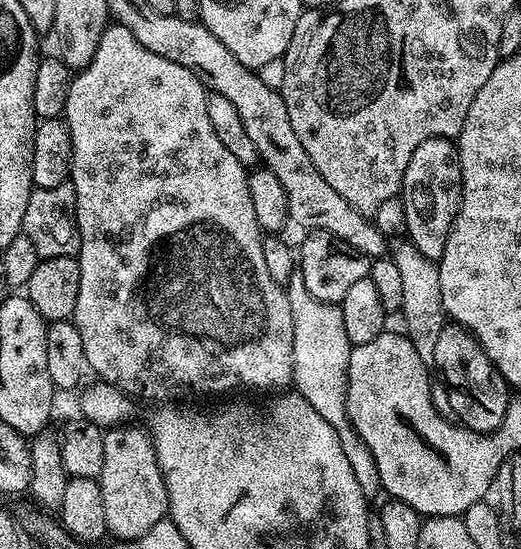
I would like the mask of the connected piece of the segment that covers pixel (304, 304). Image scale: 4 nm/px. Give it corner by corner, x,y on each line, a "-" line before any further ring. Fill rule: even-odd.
299,266
290,274
286,291
290,302
290,314
294,322
294,374
292,375
292,384
295,391
302,398
306,398
310,402
310,406
314,406
314,410
318,410
318,414
322,414
322,418
326,418
326,422
330,422
330,426
334,426
334,434
338,434
338,440
342,442
342,450
354,470
354,479
357,480
358,486
362,486
362,494
369,498
375,497
375,492
379,493
381,491
378,466
374,466
374,458
370,454
370,450
365,448
360,435
354,430
346,410
350,345
346,338
346,326
342,326
340,305
318,302
318,298
314,298
314,294
310,294
310,290
306,290
306,281
302,279
302,270

